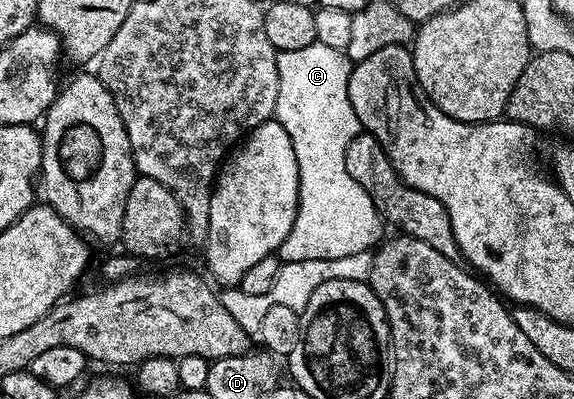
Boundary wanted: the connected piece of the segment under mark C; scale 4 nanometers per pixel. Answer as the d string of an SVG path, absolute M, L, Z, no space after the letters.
M315 40L297 49L279 50L276 55L276 66L279 83L274 117L290 135L300 172L300 202L296 222L293 223L293 229L282 246L283 260L337 261L355 259L359 253L364 253L367 249L375 250L385 236L385 222L372 196L354 179L350 179L344 162L346 148L362 131L357 113L348 99L350 60L347 53Z

